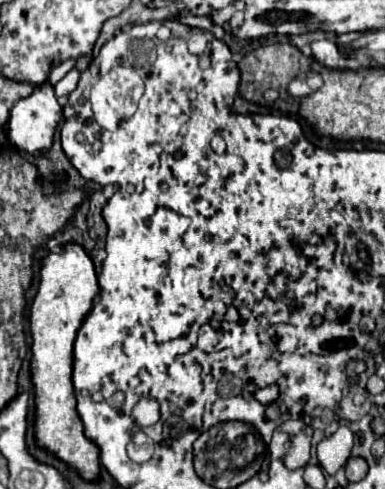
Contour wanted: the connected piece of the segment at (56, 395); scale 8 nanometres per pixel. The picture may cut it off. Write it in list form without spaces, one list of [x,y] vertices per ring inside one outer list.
[[[77,244],[63,246],[63,254],[49,254],[43,260],[39,292],[31,304],[31,382],[35,392],[35,440],[39,448],[49,450],[55,458],[75,472],[101,472],[99,448],[83,432],[73,396],[73,342],[85,316],[99,294],[98,277],[89,254]]]

